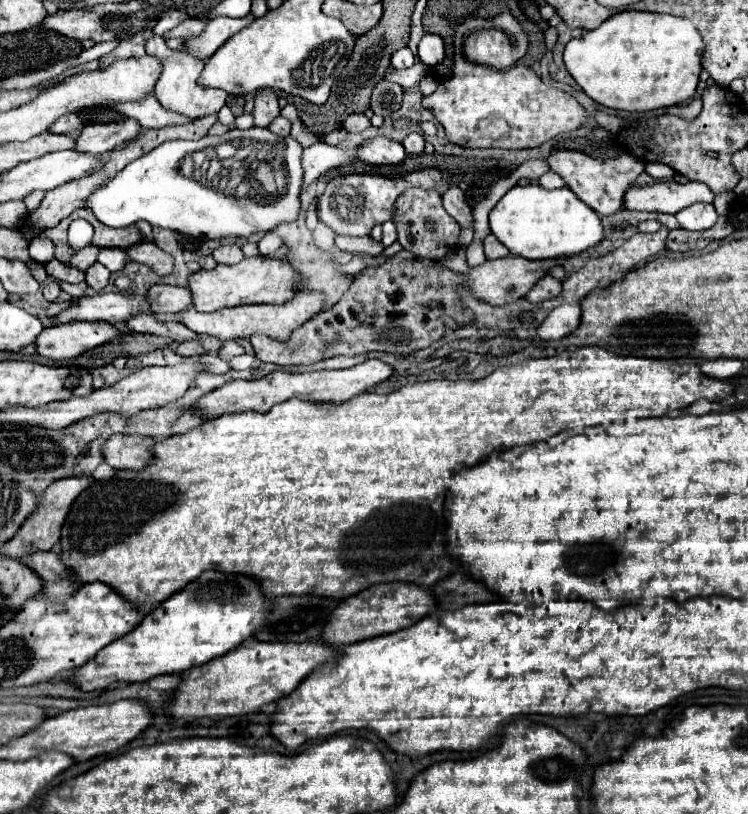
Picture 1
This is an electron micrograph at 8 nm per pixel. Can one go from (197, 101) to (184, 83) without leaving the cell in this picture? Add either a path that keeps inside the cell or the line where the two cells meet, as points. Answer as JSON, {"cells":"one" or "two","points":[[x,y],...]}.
{"cells":"one","points":[[196,98]]}

